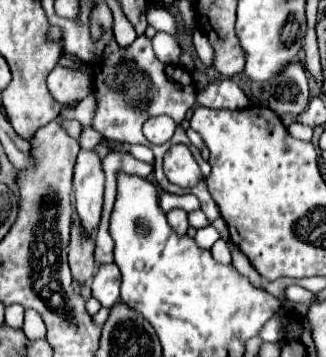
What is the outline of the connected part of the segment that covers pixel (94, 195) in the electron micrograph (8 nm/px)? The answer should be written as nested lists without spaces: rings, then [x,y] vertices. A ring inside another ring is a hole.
[[[93,150],[79,152],[73,174],[75,190],[75,214],[81,222],[83,234],[93,234],[101,220],[101,202],[103,202],[103,168],[101,160]]]

